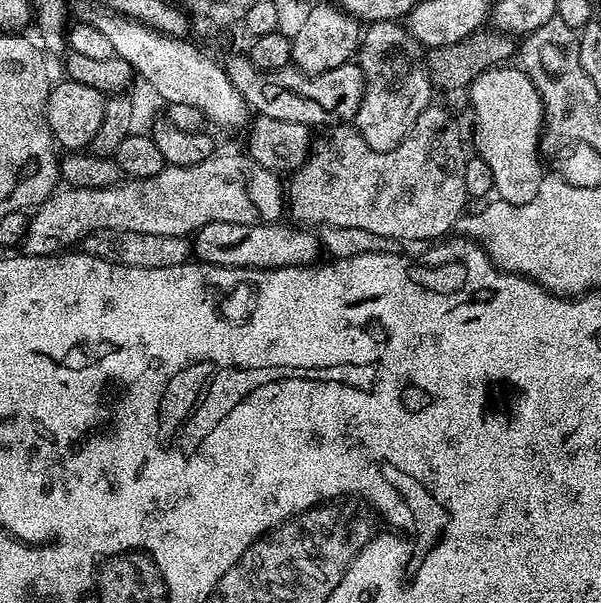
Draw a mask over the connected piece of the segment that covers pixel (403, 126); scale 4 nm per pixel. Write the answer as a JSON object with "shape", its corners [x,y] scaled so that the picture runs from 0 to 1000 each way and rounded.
{"shape":[[[619,36],[601,58],[592,103],[602,111],[609,144],[587,207],[606,226],[612,245],[646,252],[676,231],[686,206],[692,206],[692,192],[717,174],[715,116],[709,111],[705,80],[676,51],[674,41]]]}

